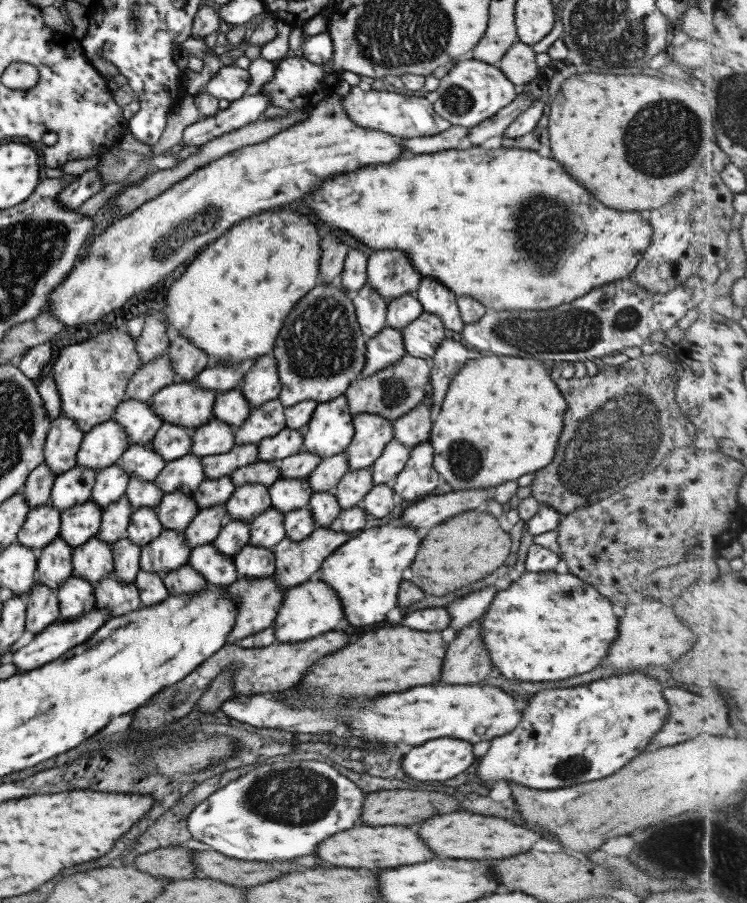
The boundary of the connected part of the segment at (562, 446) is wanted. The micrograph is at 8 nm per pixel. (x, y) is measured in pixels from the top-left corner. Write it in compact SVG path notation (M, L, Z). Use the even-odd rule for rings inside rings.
M651 353L629 359L621 366L600 363L593 376L567 380L559 378L555 384L567 402L567 410L563 414L563 432L559 436L553 462L534 472L529 485L530 496L561 514L570 513L574 508L611 496L636 478L651 472L670 451L692 446L697 430L686 420L674 399L678 373L679 368L669 359Z

